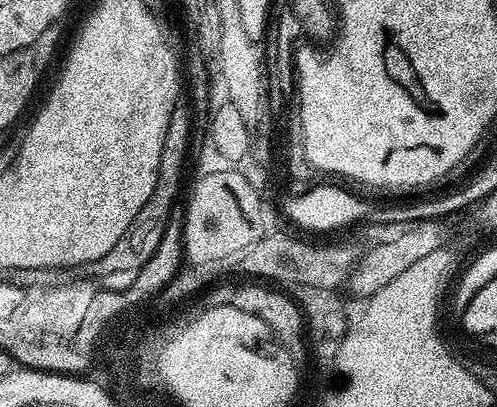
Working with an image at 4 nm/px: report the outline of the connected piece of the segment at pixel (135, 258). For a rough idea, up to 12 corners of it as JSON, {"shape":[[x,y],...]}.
{"shape":[[178,104],[162,144],[158,184],[100,274],[142,266],[166,232],[194,133]]}

